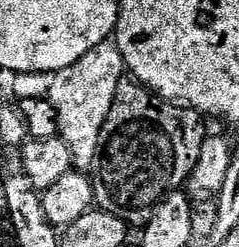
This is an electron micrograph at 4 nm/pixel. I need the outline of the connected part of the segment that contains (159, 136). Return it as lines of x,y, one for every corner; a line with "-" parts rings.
124,77
120,85
116,85
116,101
112,101
108,121
104,121
104,129
100,129
100,149
96,149
92,168
97,210
112,213
127,225
145,224
163,197
187,186
192,169
196,169
196,161
200,161
200,149
208,138
206,123
207,120
195,107
183,107
180,103
162,99
137,79

